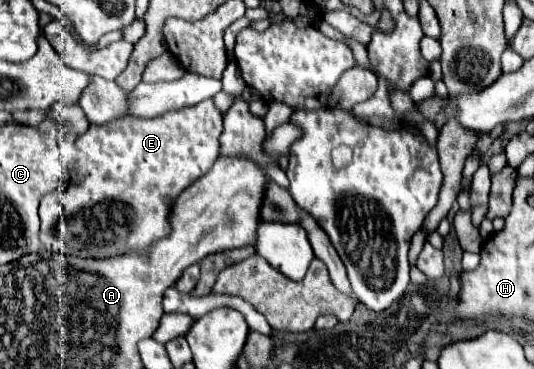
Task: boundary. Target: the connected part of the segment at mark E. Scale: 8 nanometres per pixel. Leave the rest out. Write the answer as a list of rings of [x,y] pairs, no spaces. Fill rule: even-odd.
[[[202,101],[198,105],[182,107],[178,111],[168,111],[160,117],[154,117],[154,119],[118,117],[118,119],[114,119],[110,123],[104,123],[104,125],[90,125],[90,129],[76,139],[76,161],[74,161],[74,169],[70,171],[70,183],[62,191],[52,191],[52,193],[44,195],[42,201],[40,201],[40,243],[42,243],[42,247],[48,249],[48,251],[58,251],[58,253],[64,253],[64,255],[88,257],[88,259],[114,257],[114,255],[120,255],[120,253],[126,253],[126,251],[132,251],[132,249],[144,253],[148,249],[148,245],[152,245],[154,241],[160,241],[168,235],[168,213],[170,213],[172,201],[176,201],[176,197],[188,185],[192,185],[198,177],[208,173],[208,169],[218,159],[220,133],[222,133],[222,115],[214,107],[212,101]]]

